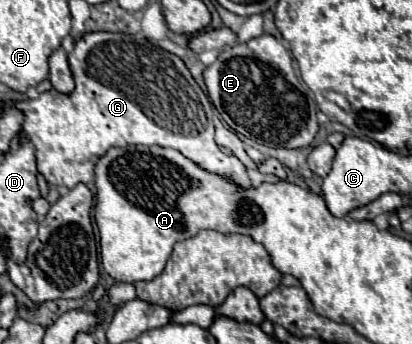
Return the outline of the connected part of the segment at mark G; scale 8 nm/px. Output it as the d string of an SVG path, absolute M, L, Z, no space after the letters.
M90 32L74 44L68 60L76 80L76 88L72 94L60 94L56 90L50 90L40 94L40 98L36 100L22 100L16 104L16 108L20 108L26 116L22 132L36 146L38 172L46 178L48 184L74 188L80 182L92 182L96 160L102 158L110 148L142 144L174 148L190 158L194 164L198 164L202 170L218 174L234 182L238 188L248 190L250 178L244 164L236 156L224 154L214 142L214 124L212 114L206 110L206 100L202 98L204 92L178 56L150 44L142 36L130 36L120 32Z

